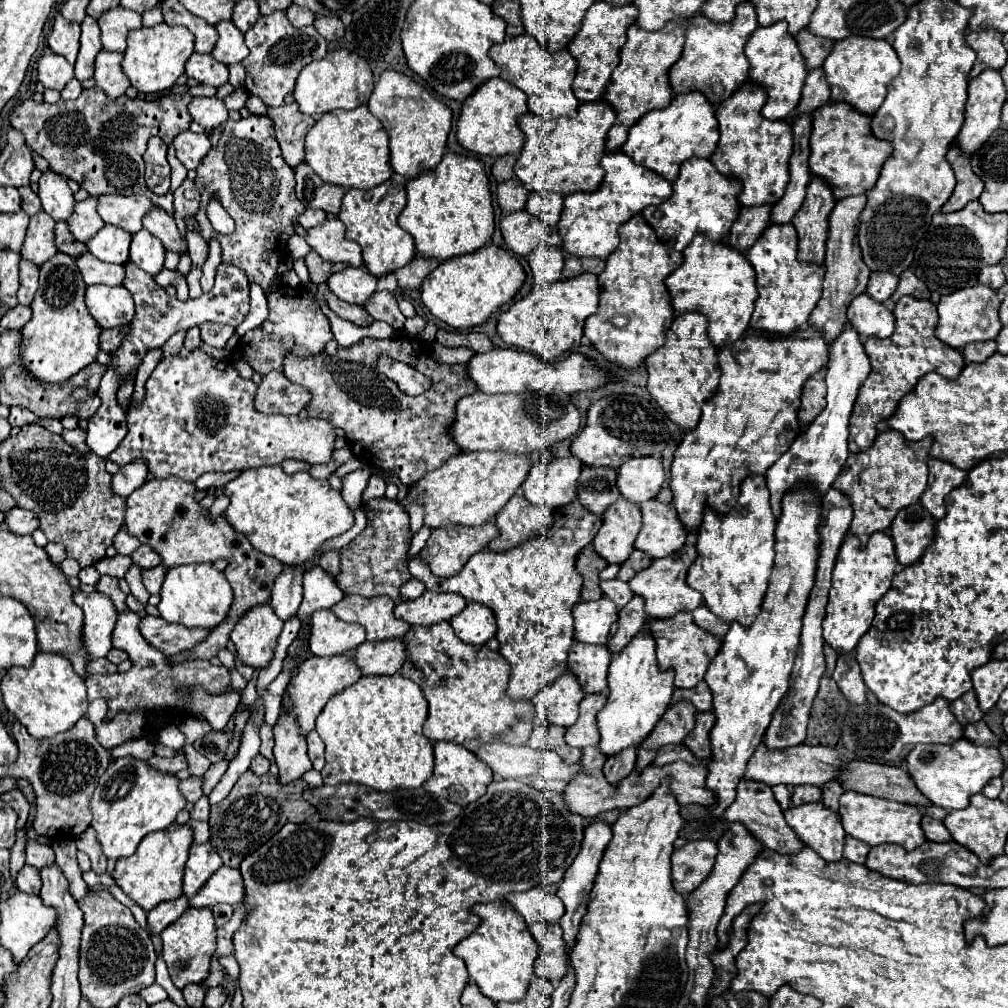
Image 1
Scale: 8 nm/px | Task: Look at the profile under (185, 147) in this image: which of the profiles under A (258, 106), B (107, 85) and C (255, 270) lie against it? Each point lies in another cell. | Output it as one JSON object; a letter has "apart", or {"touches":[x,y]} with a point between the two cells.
{"A":"apart","B":"apart","C":{"touches":[207,151]}}

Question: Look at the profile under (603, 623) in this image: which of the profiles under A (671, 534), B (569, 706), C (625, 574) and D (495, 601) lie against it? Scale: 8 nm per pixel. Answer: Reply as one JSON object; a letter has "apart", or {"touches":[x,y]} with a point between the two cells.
{"A":"apart","B":"apart","C":"apart","D":{"touches":[573,619]}}

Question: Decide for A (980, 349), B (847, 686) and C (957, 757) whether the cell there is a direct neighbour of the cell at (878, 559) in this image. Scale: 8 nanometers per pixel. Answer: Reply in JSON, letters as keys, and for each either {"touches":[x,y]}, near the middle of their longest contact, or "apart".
{"A":"apart","B":{"touches":[846,653]},"C":"apart"}

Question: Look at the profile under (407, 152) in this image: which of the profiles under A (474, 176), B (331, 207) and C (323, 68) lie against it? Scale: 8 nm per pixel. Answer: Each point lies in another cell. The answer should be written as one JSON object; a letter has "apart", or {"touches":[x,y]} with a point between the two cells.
{"A":{"touches":[429,170]},"B":"apart","C":{"touches":[371,93]}}

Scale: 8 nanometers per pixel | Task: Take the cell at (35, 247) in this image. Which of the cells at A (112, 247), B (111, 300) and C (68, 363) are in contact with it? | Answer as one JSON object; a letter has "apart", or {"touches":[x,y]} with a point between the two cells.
{"A":"apart","B":"apart","C":{"touches":[49,259]}}

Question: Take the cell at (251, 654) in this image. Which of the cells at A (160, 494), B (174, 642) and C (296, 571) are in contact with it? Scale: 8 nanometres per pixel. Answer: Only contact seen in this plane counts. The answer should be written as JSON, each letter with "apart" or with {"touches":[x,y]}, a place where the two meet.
{"A":{"touches":[242,616]},"B":"apart","C":{"touches":[275,612]}}

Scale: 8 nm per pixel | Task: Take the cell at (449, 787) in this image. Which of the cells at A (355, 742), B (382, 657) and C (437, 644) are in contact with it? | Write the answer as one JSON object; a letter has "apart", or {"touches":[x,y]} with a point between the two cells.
{"A":{"touches":[433,763]},"B":"apart","C":{"touches":[456,743]}}

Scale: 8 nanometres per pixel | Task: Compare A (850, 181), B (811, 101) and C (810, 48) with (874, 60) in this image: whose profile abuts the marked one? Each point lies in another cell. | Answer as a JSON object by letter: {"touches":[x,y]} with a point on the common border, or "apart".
{"A":{"touches":[851,106]},"B":{"touches":[827,82]},"C":{"touches":[827,55]}}

